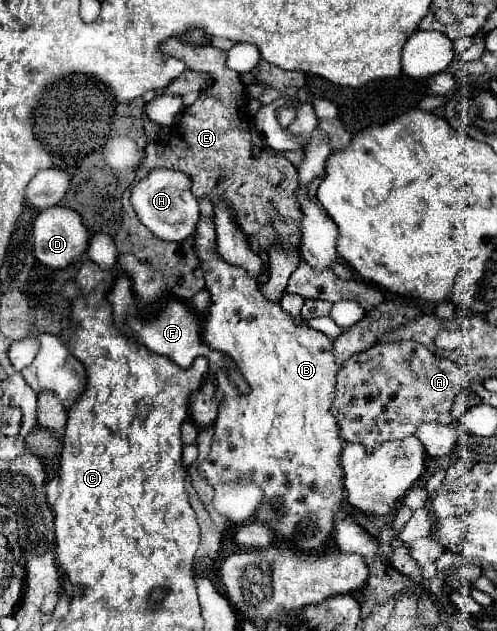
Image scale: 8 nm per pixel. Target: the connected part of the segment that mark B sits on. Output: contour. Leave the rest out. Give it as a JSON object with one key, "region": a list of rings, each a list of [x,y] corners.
{"region":[[[201,217],[197,223],[195,251],[201,261],[205,289],[211,293],[211,305],[203,321],[203,339],[211,349],[227,355],[249,385],[249,393],[241,393],[225,369],[217,371],[215,379],[223,399],[219,403],[211,453],[207,461],[199,465],[201,476],[209,479],[213,487],[232,480],[257,483],[263,489],[265,499],[253,521],[269,525],[277,533],[277,539],[289,541],[297,551],[317,551],[327,543],[333,531],[335,513],[341,509],[343,501],[343,469],[339,459],[343,439],[339,437],[337,419],[331,413],[337,375],[331,339],[325,333],[309,327],[305,321],[297,325],[297,321],[283,311],[279,303],[273,303],[261,295],[261,285],[257,279],[245,275],[241,267],[225,263],[225,259],[217,255],[215,227],[213,219],[209,217]]]}

